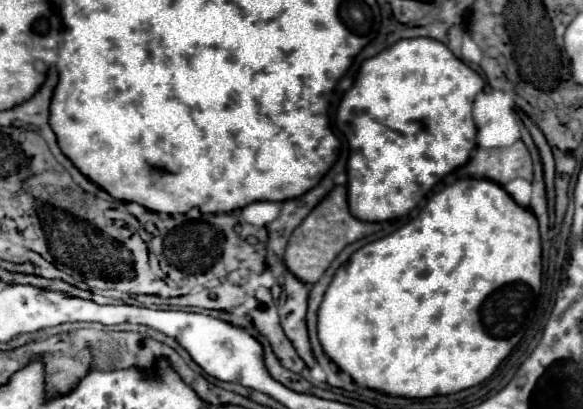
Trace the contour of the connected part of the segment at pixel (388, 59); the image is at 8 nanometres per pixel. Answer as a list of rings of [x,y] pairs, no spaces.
[[[433,38],[399,40],[391,48],[365,60],[353,88],[345,92],[343,108],[339,104],[335,118],[337,128],[347,136],[351,146],[347,164],[351,214],[365,222],[383,222],[405,216],[445,174],[463,166],[475,148],[471,110],[475,94],[483,90],[483,86],[485,82],[475,70],[455,58],[443,42]]]

